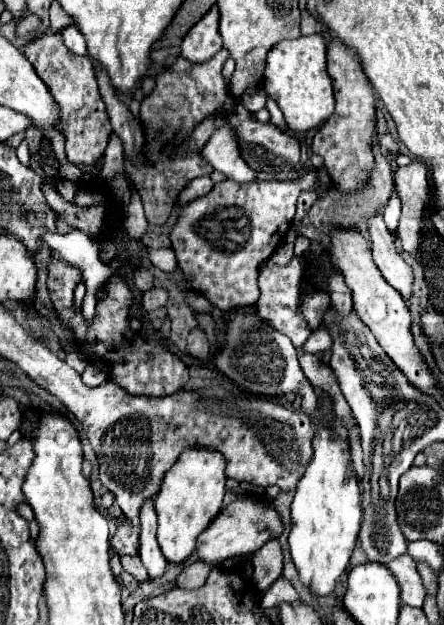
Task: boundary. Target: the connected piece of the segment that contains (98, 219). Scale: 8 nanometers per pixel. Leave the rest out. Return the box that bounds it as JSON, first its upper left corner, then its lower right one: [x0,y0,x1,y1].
[41,184,104,237]

